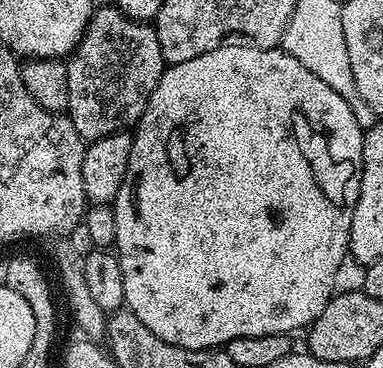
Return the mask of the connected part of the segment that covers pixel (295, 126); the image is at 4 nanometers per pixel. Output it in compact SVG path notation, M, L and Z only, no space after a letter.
M223 45L214 51L206 51L206 55L198 55L198 59L186 59L186 63L168 65L164 70L164 74L158 79L158 83L141 113L140 120L134 125L132 146L130 147L130 163L126 167L122 187L118 191L114 202L116 210L114 252L119 257L120 266L122 267L124 305L126 308L134 315L138 315L138 319L142 319L142 323L146 323L146 327L150 327L150 331L154 331L154 335L158 335L158 339L187 349L224 347L227 346L230 339L238 339L246 335L274 335L275 333L292 335L295 334L295 329L301 328L300 330L303 330L311 325L314 319L318 319L318 315L322 315L322 311L326 311L326 303L330 303L330 299L334 296L334 290L337 288L337 286L335 287L336 276L340 273L340 264L343 263L344 257L349 256L348 240L352 230L352 216L354 215L354 207L358 203L358 191L362 179L364 135L365 130L361 129L358 119L354 119L354 111L350 111L346 99L342 99L342 95L338 95L338 91L326 87L326 83L322 83L322 79L318 79L318 75L314 75L314 71L306 71L306 67L302 67L302 63L298 63L298 59L287 56L283 48L259 49L253 45Z

